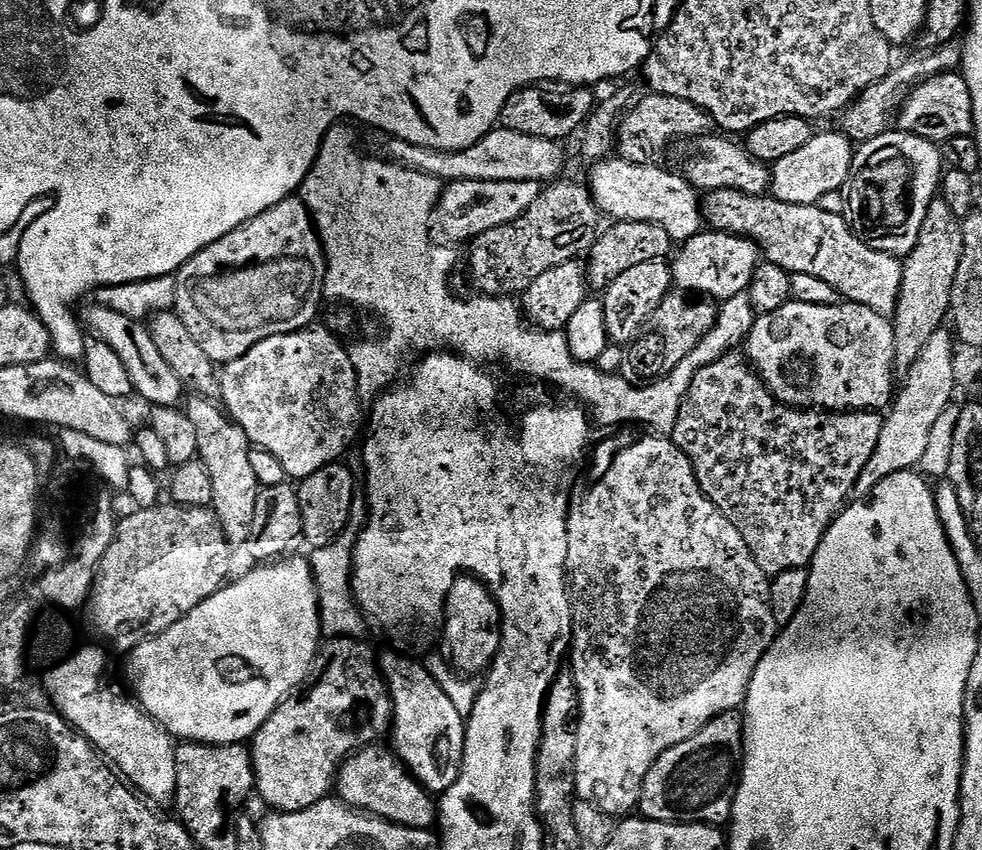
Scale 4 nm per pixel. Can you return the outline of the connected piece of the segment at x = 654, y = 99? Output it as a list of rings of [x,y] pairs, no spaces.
[[[647,94],[640,101],[635,101],[634,107],[625,112],[618,124],[620,132],[619,159],[629,160],[631,164],[665,163],[668,151],[679,140],[691,142],[699,136],[707,136],[713,131],[712,119],[694,102],[686,102],[686,98],[670,98],[659,94]]]

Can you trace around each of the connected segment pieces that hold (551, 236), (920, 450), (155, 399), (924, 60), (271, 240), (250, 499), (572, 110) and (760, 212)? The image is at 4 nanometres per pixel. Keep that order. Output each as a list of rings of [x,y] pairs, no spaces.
[[[564,179],[549,183],[530,210],[517,220],[494,226],[494,230],[486,230],[471,241],[468,268],[483,295],[515,297],[522,294],[541,274],[546,274],[546,270],[577,259],[594,246],[602,231],[602,213],[587,183]]]
[[[947,327],[939,328],[926,344],[926,350],[922,350],[916,359],[916,365],[903,377],[904,385],[901,388],[899,385],[884,416],[884,429],[878,438],[878,446],[874,454],[870,454],[870,462],[866,462],[866,470],[862,470],[856,483],[856,500],[868,499],[878,482],[890,478],[890,474],[906,472],[919,465],[930,442],[930,430],[934,430],[934,422],[945,419],[947,412],[944,411],[956,388],[956,348],[958,344],[953,333]]]
[[[92,306],[88,312],[88,324],[87,327],[92,327],[96,331],[93,333],[99,339],[105,340],[114,350],[114,354],[118,354],[118,358],[122,358],[122,366],[126,366],[130,374],[130,382],[137,397],[140,395],[142,399],[149,400],[149,405],[158,408],[175,408],[181,403],[186,385],[178,378],[178,374],[174,374],[174,370],[170,370],[170,365],[166,358],[162,358],[158,346],[154,346],[154,338],[150,338],[147,323],[126,318],[126,314],[118,314],[109,308]]]
[[[957,43],[943,44],[936,49],[920,50],[902,64],[897,63],[886,78],[882,78],[874,86],[870,86],[853,104],[848,105],[839,117],[839,131],[857,145],[865,144],[881,136],[893,127],[894,117],[899,113],[909,92],[922,81],[937,76],[942,72],[955,71],[963,61],[963,49]]]
[[[293,194],[287,196],[278,206],[270,206],[270,210],[258,214],[258,218],[238,226],[238,230],[230,230],[230,234],[226,234],[226,238],[218,238],[218,242],[210,242],[210,246],[206,246],[198,254],[194,254],[194,258],[187,260],[180,267],[179,272],[175,273],[176,307],[174,311],[182,318],[182,322],[186,322],[186,330],[190,330],[190,334],[194,334],[198,346],[202,346],[202,350],[206,350],[206,358],[210,358],[217,366],[223,366],[232,360],[242,358],[242,354],[246,354],[251,348],[258,346],[258,342],[262,342],[266,338],[290,334],[309,327],[315,321],[312,319],[316,316],[316,308],[312,304],[304,303],[307,302],[312,287],[316,287],[316,290],[323,289],[325,267],[324,245],[320,243],[320,234],[312,222],[312,213],[304,205],[303,199],[299,195]]]
[[[192,394],[187,400],[186,411],[198,438],[196,454],[206,466],[206,470],[210,470],[210,486],[214,486],[214,498],[210,507],[216,513],[228,543],[234,548],[245,547],[253,530],[254,510],[257,509],[262,489],[260,476],[256,473],[256,464],[252,461],[253,449],[246,434],[215,399]]]
[[[555,82],[534,84],[531,88],[520,88],[502,106],[499,127],[518,130],[531,136],[541,136],[547,140],[564,142],[567,136],[587,125],[598,100],[592,97],[593,89],[588,86],[569,86]]]
[[[726,188],[703,197],[702,216],[709,229],[753,240],[767,263],[782,266],[790,273],[814,274],[814,278],[830,282],[845,301],[895,317],[903,263],[888,252],[871,248],[848,227],[843,215],[827,213],[815,204],[791,205],[768,194],[751,196]]]

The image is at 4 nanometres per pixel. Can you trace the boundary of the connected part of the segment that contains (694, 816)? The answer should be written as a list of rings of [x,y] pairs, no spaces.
[[[727,712],[718,718],[714,718],[706,727],[700,731],[694,738],[690,738],[686,742],[682,742],[673,748],[667,748],[666,751],[658,758],[658,762],[654,762],[654,766],[650,770],[650,774],[644,783],[644,792],[640,795],[638,812],[643,819],[657,820],[658,822],[666,822],[667,824],[710,824],[713,826],[724,826],[732,819],[732,807],[736,801],[736,791],[740,789],[740,777],[744,766],[744,722],[736,712]]]

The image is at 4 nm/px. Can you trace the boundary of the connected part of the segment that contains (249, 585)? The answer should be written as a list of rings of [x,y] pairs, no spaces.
[[[296,555],[271,566],[256,566],[241,580],[225,583],[206,602],[194,606],[194,610],[174,622],[174,626],[127,653],[128,676],[136,691],[135,699],[177,741],[198,744],[251,741],[276,709],[309,679],[322,647],[320,599],[311,563]]]

